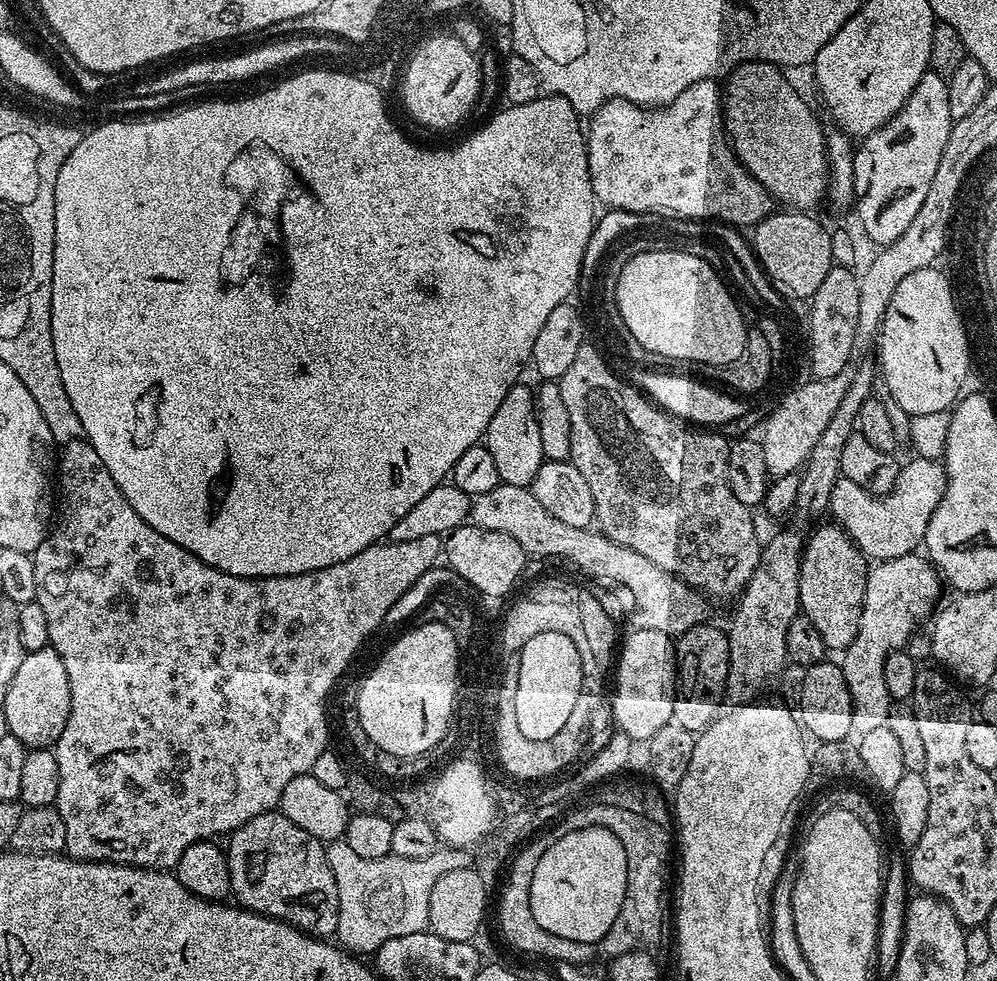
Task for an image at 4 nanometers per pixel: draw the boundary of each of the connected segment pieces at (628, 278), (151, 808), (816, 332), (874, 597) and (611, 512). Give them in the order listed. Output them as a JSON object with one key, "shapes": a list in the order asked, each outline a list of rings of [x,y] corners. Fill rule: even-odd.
{"shapes":[[[[672,246],[652,253],[638,254],[622,267],[622,274],[614,283],[614,301],[621,311],[623,322],[648,351],[664,355],[668,362],[673,360],[697,360],[700,364],[719,366],[734,362],[744,349],[746,321],[740,314],[737,297],[728,293],[726,285],[720,281],[721,273],[700,257],[685,250],[675,252]]],[[[83,438],[71,440],[69,444],[63,445],[58,452],[58,511],[55,513],[54,523],[51,525],[48,535],[36,547],[35,552],[31,553],[31,558],[34,562],[34,586],[36,587],[34,602],[38,606],[42,606],[42,614],[46,614],[49,645],[58,654],[58,658],[62,658],[62,666],[66,666],[66,678],[70,678],[70,718],[66,718],[66,730],[62,730],[58,742],[54,745],[54,751],[58,758],[58,798],[54,807],[62,814],[62,822],[66,825],[67,855],[71,856],[73,860],[105,860],[108,864],[129,864],[135,868],[172,870],[182,858],[186,846],[194,846],[194,842],[199,840],[210,840],[220,838],[220,835],[223,837],[225,834],[231,834],[238,826],[250,822],[250,818],[258,818],[258,814],[277,811],[280,807],[282,790],[286,790],[286,786],[294,778],[309,775],[314,766],[314,758],[318,758],[318,754],[322,754],[329,747],[328,712],[324,707],[328,704],[328,695],[331,694],[336,679],[347,670],[348,663],[355,658],[356,651],[363,646],[364,639],[379,624],[381,626],[385,623],[387,611],[403,595],[406,595],[424,574],[433,569],[441,552],[441,537],[426,534],[426,538],[414,538],[414,542],[377,542],[350,558],[334,562],[334,566],[326,566],[322,570],[310,570],[306,574],[294,574],[293,576],[235,576],[234,574],[226,574],[222,570],[202,562],[197,556],[190,554],[190,550],[178,546],[178,542],[170,542],[170,538],[158,534],[158,530],[154,530],[154,526],[147,524],[136,513],[134,506],[130,506],[130,502],[126,502],[122,490],[118,490],[114,478],[110,478],[110,470],[106,470],[102,458],[98,458],[98,450],[94,450],[94,446],[87,440]]],[[[833,266],[826,274],[822,286],[814,290],[810,297],[812,309],[808,312],[808,364],[812,367],[811,375],[817,380],[827,380],[841,374],[844,368],[853,363],[854,332],[858,325],[859,275],[852,268]]],[[[916,552],[906,554],[902,558],[881,560],[869,571],[866,598],[862,598],[862,622],[858,622],[858,634],[854,634],[854,642],[850,642],[850,646],[842,653],[844,677],[846,686],[850,690],[850,702],[852,703],[853,733],[867,734],[869,730],[887,724],[894,701],[892,695],[886,690],[884,667],[893,652],[903,649],[907,641],[917,635],[919,624],[928,615],[927,620],[937,611],[941,603],[940,584],[942,585],[942,577],[936,565],[928,559],[927,555]]],[[[585,342],[578,350],[578,354],[558,381],[562,390],[562,399],[566,402],[566,410],[570,413],[570,463],[586,478],[586,486],[590,486],[590,494],[594,494],[594,510],[596,518],[595,527],[603,532],[606,538],[618,542],[622,546],[630,546],[630,550],[638,550],[638,554],[650,558],[654,566],[662,566],[670,574],[680,577],[696,591],[704,593],[705,597],[716,600],[728,600],[739,597],[744,587],[750,582],[750,574],[760,561],[760,549],[762,540],[756,537],[756,524],[752,521],[753,509],[742,506],[738,498],[734,498],[734,490],[730,490],[728,481],[728,450],[730,447],[729,437],[719,436],[719,431],[705,430],[700,426],[693,426],[691,423],[677,416],[673,416],[653,402],[644,392],[635,388],[627,379],[618,377],[612,373],[610,365],[604,361],[604,356],[592,345],[592,342]]]]}

